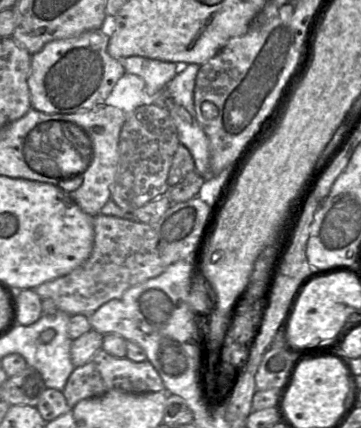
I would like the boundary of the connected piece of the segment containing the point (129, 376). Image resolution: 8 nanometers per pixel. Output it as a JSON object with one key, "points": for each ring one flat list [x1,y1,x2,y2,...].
{"points":[[100,349,85,365,75,367,63,389,63,395,69,408,79,401,100,396,110,390,121,390,131,394,166,392,164,383,149,361,134,362,127,358,116,358]]}

